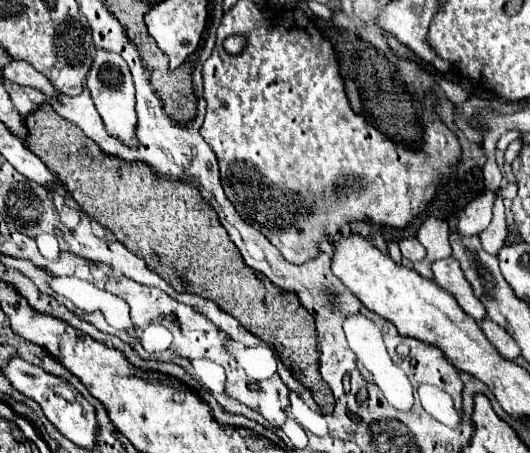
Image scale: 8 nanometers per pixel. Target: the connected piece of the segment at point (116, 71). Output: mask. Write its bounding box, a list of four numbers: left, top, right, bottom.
[86,49,138,147]

